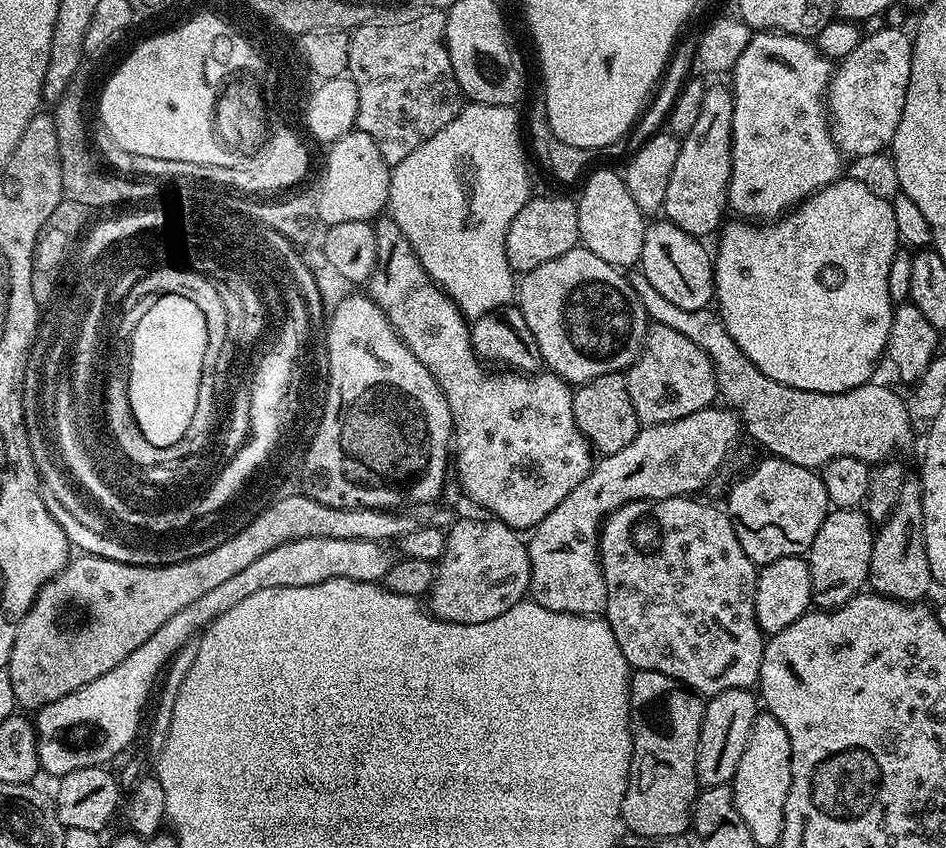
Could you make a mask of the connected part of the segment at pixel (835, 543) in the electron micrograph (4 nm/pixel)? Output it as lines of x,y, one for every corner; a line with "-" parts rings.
838,508
818,526
814,542
808,547
806,559
810,566
812,603
817,609
841,608
868,584
870,554
874,525
860,508

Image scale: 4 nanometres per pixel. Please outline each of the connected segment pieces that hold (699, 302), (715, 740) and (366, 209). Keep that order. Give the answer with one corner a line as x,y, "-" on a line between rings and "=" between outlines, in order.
660,218
657,224
649,223
644,230
642,254
639,271
650,278
650,286
674,302
674,306
682,306
682,310
698,310
707,308
714,300
714,260
703,248
697,237
686,234
677,224
671,224
666,218
=
746,688
722,690
705,703
700,741
696,747
696,778
704,788
713,788
731,781
738,770
738,762
742,762
742,750
746,750
746,742
757,715
757,697
=
353,130
338,138
327,152
324,185
320,188
320,200
317,199
314,204
323,212
321,219
335,224
375,221
383,213
380,211
388,208
392,168
382,158
382,150
378,150
374,138
370,138
370,134
365,132

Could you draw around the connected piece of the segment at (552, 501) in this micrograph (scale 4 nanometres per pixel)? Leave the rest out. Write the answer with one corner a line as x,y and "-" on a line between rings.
380,218
375,221
374,227
376,241
378,242
378,258
376,259
376,269
370,281
370,295
375,304
383,310
388,320
391,321
396,332
404,339
404,344
418,358
418,362
422,362
422,366
426,366
426,370
430,370
430,374
444,392
444,397
450,406
454,429
454,468
455,471
456,468
460,471
460,484
464,487
465,494
478,507
485,508
488,511
485,513
489,517
500,520
506,526
517,530
525,530
524,528
528,528
527,530
535,529
536,525
542,522
542,518
546,518
546,514
550,514
550,510
554,510
554,506
558,506
558,502
562,502
562,498
566,498
566,494
570,494
570,490
574,490
574,486
578,486
578,482
582,482
582,478
586,478
586,474
592,472
594,449
582,434
582,430
578,428
578,422
574,422
573,389
568,381
562,379
551,370
541,370
535,374
525,374
515,370
490,370
489,365
481,360
480,355
474,350
469,321
464,313
460,311
460,307
432,281
430,274
426,274
426,270
410,242
410,238
406,238
406,234
402,234
402,226
398,226
398,222
394,219

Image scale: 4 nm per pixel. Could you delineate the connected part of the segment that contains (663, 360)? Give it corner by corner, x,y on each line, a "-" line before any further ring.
653,323
649,327
644,349
626,375
630,402
644,426
686,418
686,414
713,407
718,396
716,371
708,355
698,350
690,338
678,334
678,330
670,330
665,324

